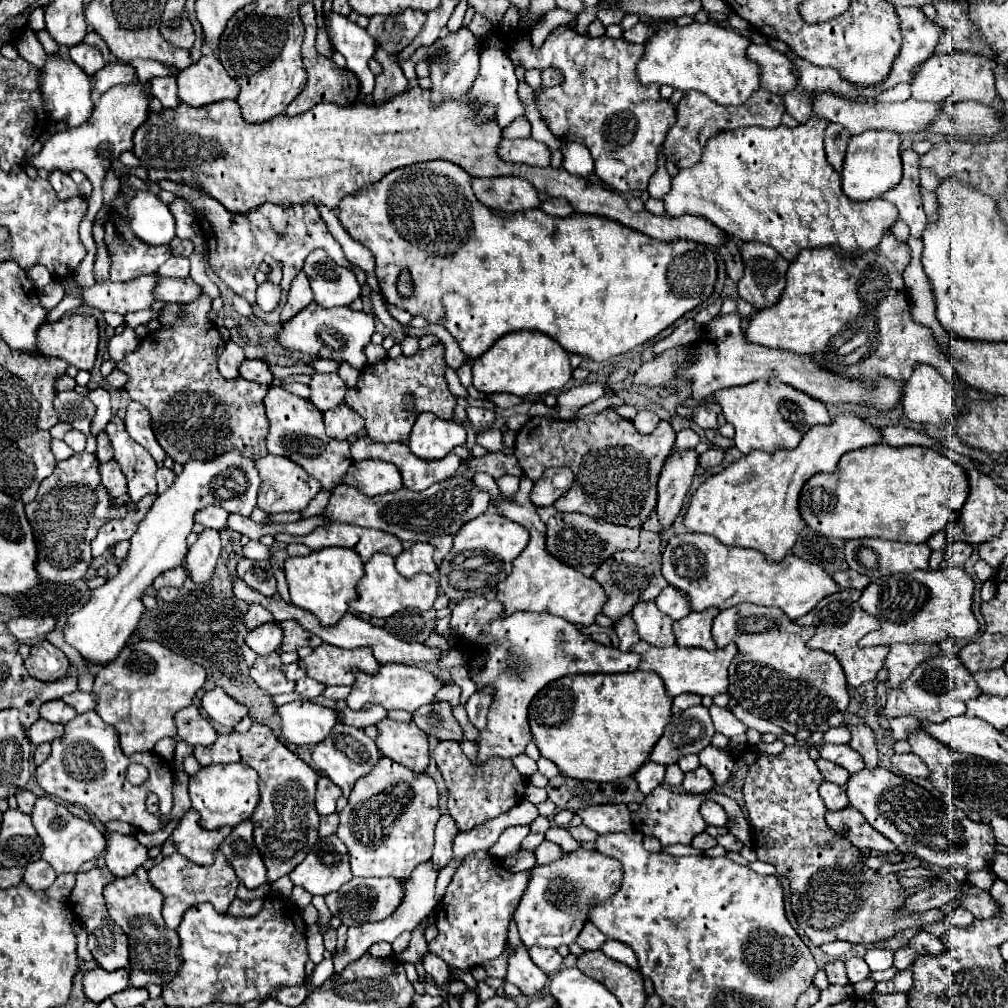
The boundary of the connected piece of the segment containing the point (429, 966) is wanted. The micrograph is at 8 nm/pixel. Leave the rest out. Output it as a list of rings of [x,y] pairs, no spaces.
[[[426,954],[426,956],[424,956],[424,970],[426,970],[426,974],[428,974],[438,986],[450,982],[450,980],[448,980],[448,976],[450,976],[448,964],[446,964],[442,958],[434,956],[434,954]]]

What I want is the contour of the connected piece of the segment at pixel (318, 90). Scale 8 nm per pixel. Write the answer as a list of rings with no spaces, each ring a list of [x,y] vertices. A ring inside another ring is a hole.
[[[306,2],[298,8],[298,14],[300,14],[300,20],[304,24],[304,42],[302,42],[302,58],[304,58],[304,68],[308,72],[308,82],[306,82],[306,88],[294,98],[294,102],[286,108],[286,114],[288,116],[296,116],[296,114],[302,114],[306,110],[310,110],[312,106],[320,104],[322,100],[324,102],[338,102],[338,106],[350,106],[358,100],[358,92],[360,92],[360,86],[358,86],[358,80],[352,72],[346,70],[346,80],[344,76],[340,74],[340,70],[336,68],[336,64],[324,56],[320,56],[314,48],[314,42],[316,42],[316,12],[314,12],[314,6],[312,2]]]

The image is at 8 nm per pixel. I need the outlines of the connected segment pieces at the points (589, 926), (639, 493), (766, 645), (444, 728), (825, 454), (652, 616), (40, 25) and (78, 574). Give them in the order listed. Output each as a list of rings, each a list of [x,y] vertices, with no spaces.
[[[586,922],[584,928],[582,928],[582,932],[578,934],[576,942],[578,942],[578,946],[582,950],[600,950],[600,946],[604,944],[604,940],[606,940],[606,936],[592,922]]]
[[[606,408],[602,412],[584,416],[584,418],[574,418],[574,420],[558,420],[558,418],[548,418],[548,416],[534,416],[530,418],[518,432],[516,444],[514,444],[514,454],[524,470],[524,474],[530,480],[538,480],[542,472],[550,466],[568,466],[574,472],[574,484],[572,488],[554,502],[554,508],[558,512],[578,512],[584,516],[592,518],[602,518],[612,524],[620,526],[642,526],[648,518],[650,512],[656,508],[656,498],[658,498],[658,476],[660,468],[664,464],[664,458],[670,454],[674,448],[676,432],[668,422],[660,422],[652,434],[640,434],[636,432],[634,424],[620,414],[616,414],[612,408]]]
[[[738,604],[718,612],[712,636],[718,648],[724,648],[730,642],[738,646],[738,654],[728,668],[728,694],[746,712],[764,718],[790,734],[800,730],[826,732],[828,728],[842,724],[842,714],[850,702],[844,670],[832,654],[806,646],[814,636],[812,626],[790,622],[780,608]]]
[[[434,702],[430,706],[418,708],[414,714],[414,722],[428,736],[438,740],[462,740],[462,730],[452,716],[452,706],[448,702]]]
[[[842,414],[828,426],[814,426],[808,430],[794,450],[778,450],[778,452],[750,452],[742,456],[734,464],[730,464],[720,474],[710,476],[692,496],[688,512],[684,514],[684,524],[690,532],[710,534],[720,540],[724,546],[738,546],[738,548],[754,548],[766,554],[770,560],[782,560],[788,550],[794,546],[800,530],[804,528],[804,520],[800,516],[800,490],[802,486],[818,472],[834,472],[836,464],[842,454],[858,448],[866,448],[872,444],[880,444],[882,436],[876,426],[856,418],[854,414]]]
[[[654,600],[650,602],[638,602],[632,608],[632,618],[638,626],[638,634],[644,642],[652,646],[672,646],[676,642],[676,636],[672,632],[674,620],[658,610]]]
[[[36,8],[36,10],[30,14],[28,26],[30,26],[34,32],[44,30],[44,10],[42,10],[42,8]]]
[[[80,452],[68,460],[58,462],[52,476],[42,480],[36,498],[26,504],[26,518],[32,526],[36,548],[38,548],[38,576],[60,584],[74,582],[86,576],[86,570],[92,566],[90,542],[98,534],[98,528],[110,518],[122,518],[126,508],[112,508],[106,488],[102,488],[98,474],[96,454]]]

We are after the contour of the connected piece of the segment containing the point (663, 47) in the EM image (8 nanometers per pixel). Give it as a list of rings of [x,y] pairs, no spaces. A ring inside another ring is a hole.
[[[646,20],[646,24],[656,32],[644,42],[644,54],[636,64],[636,78],[642,84],[668,84],[682,92],[698,90],[724,106],[740,106],[760,88],[760,68],[746,58],[750,42],[740,32],[710,22],[692,22],[682,28],[674,22]]]

